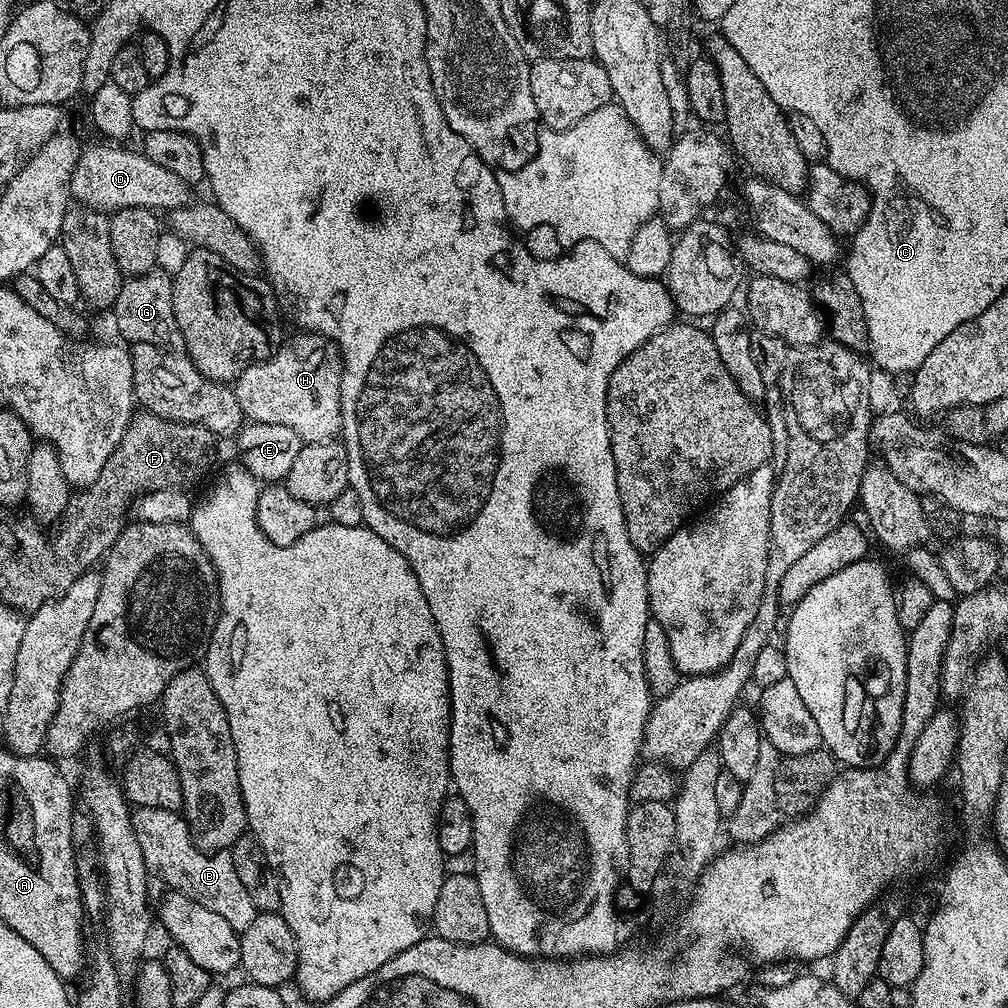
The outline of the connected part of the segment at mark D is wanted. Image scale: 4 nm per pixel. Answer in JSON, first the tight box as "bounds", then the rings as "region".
{"bounds":[71,142,190,214],"region":[[[100,142],[97,148],[85,147],[72,176],[71,199],[85,208],[111,214],[124,207],[144,207],[153,210],[182,208],[189,203],[190,186],[170,170],[150,162],[143,151],[131,152],[128,146],[113,146]]]}

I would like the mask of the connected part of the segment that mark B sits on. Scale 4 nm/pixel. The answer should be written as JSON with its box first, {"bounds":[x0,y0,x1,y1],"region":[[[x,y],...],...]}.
{"bounds":[131,808,258,933],"region":[[[136,808],[131,813],[132,829],[136,832],[138,846],[142,846],[142,858],[149,873],[168,883],[174,892],[181,892],[194,902],[202,902],[214,914],[226,918],[236,932],[242,933],[258,915],[246,886],[238,879],[238,870],[234,870],[231,851],[203,852],[188,832],[188,821],[180,812],[154,810],[153,808]]]}

